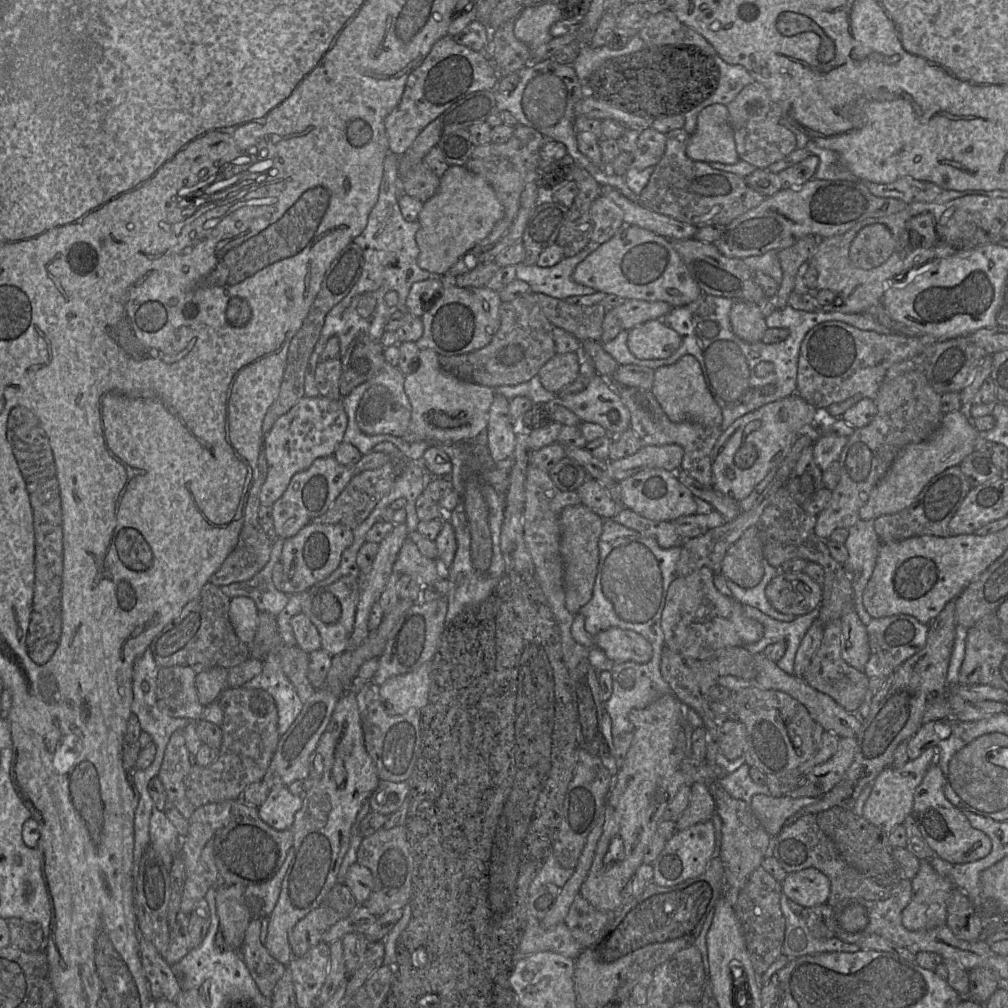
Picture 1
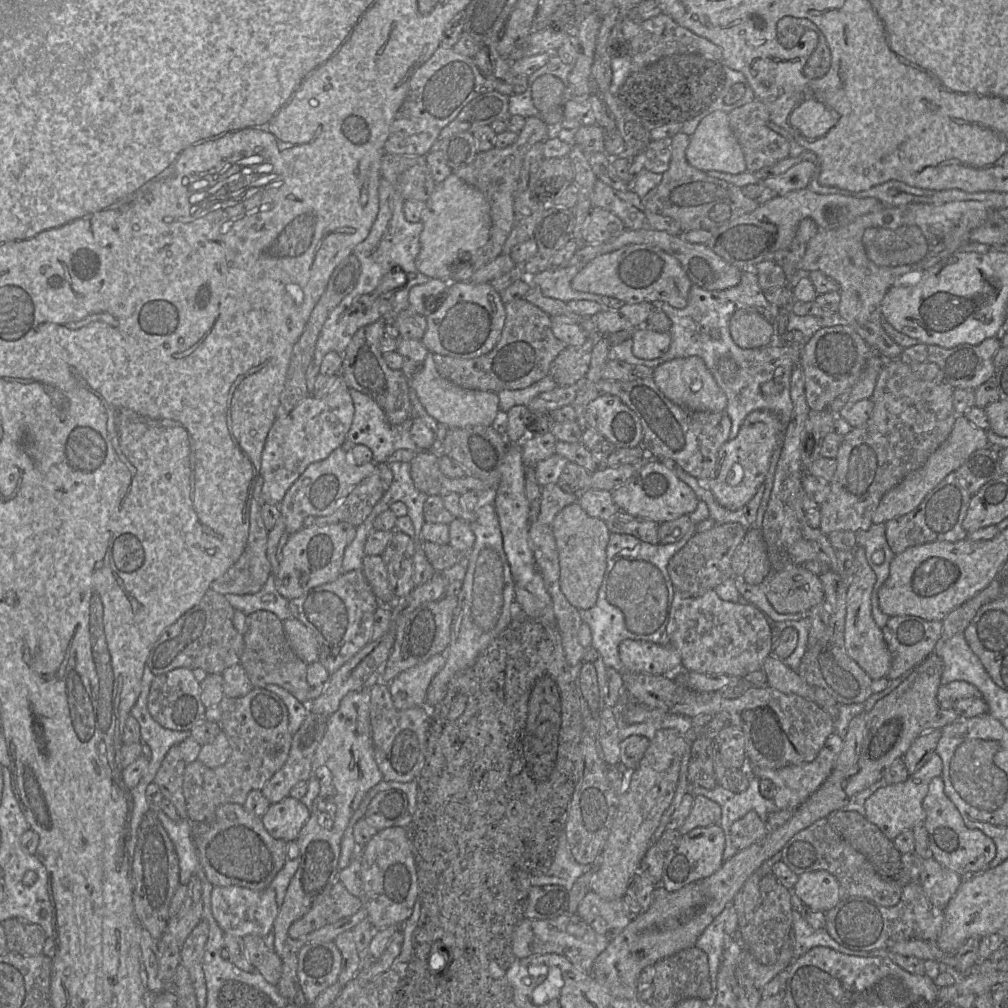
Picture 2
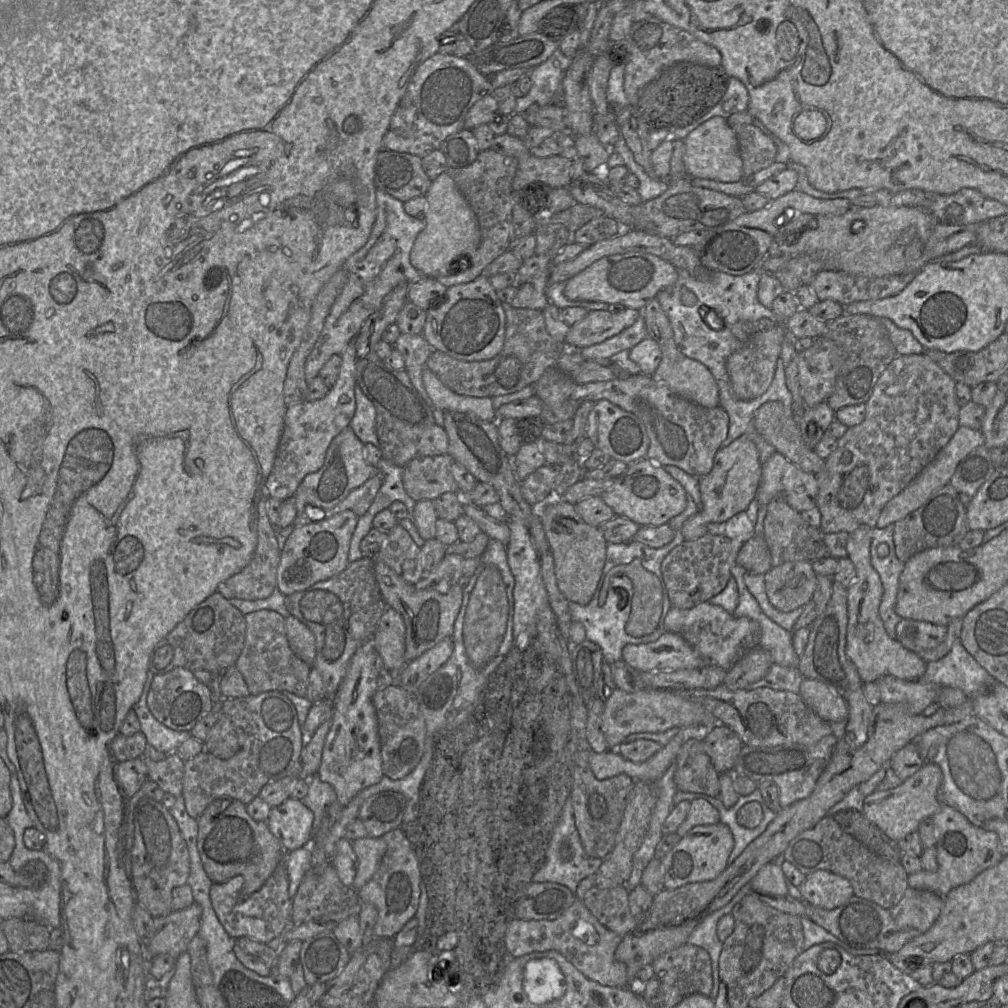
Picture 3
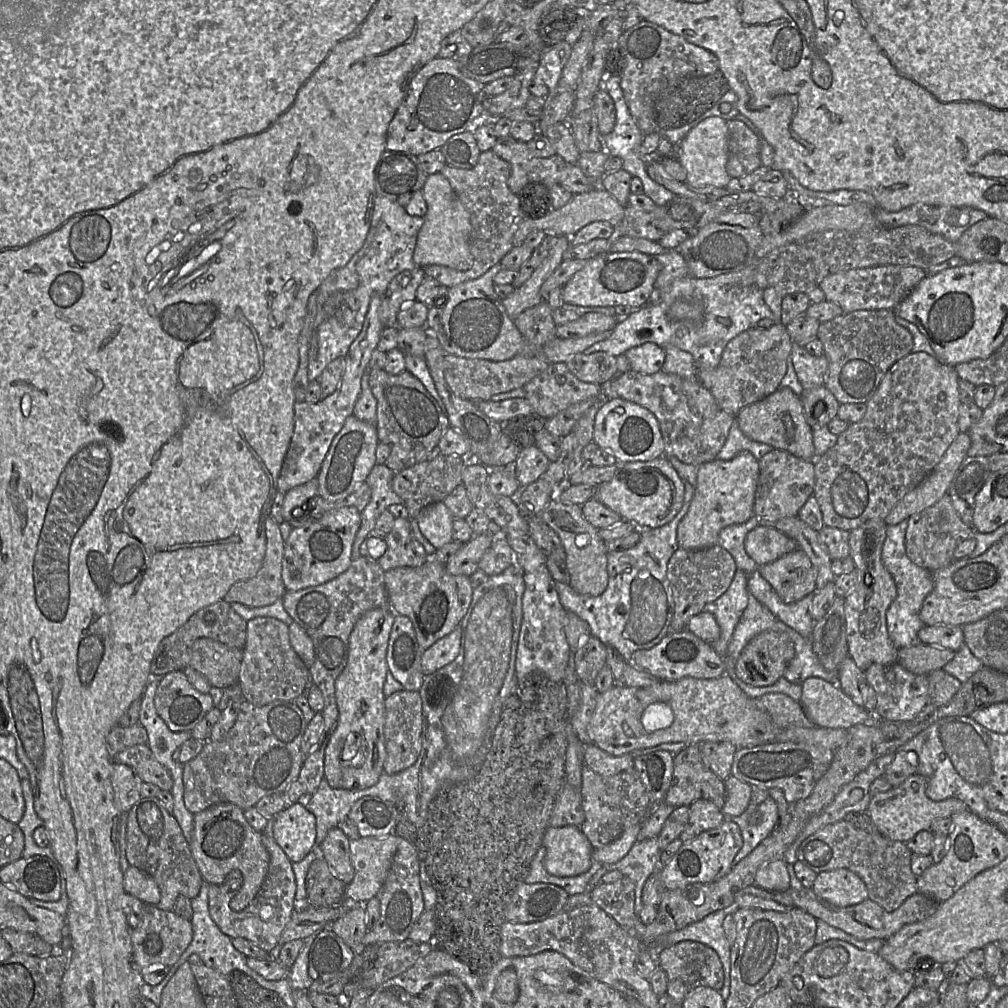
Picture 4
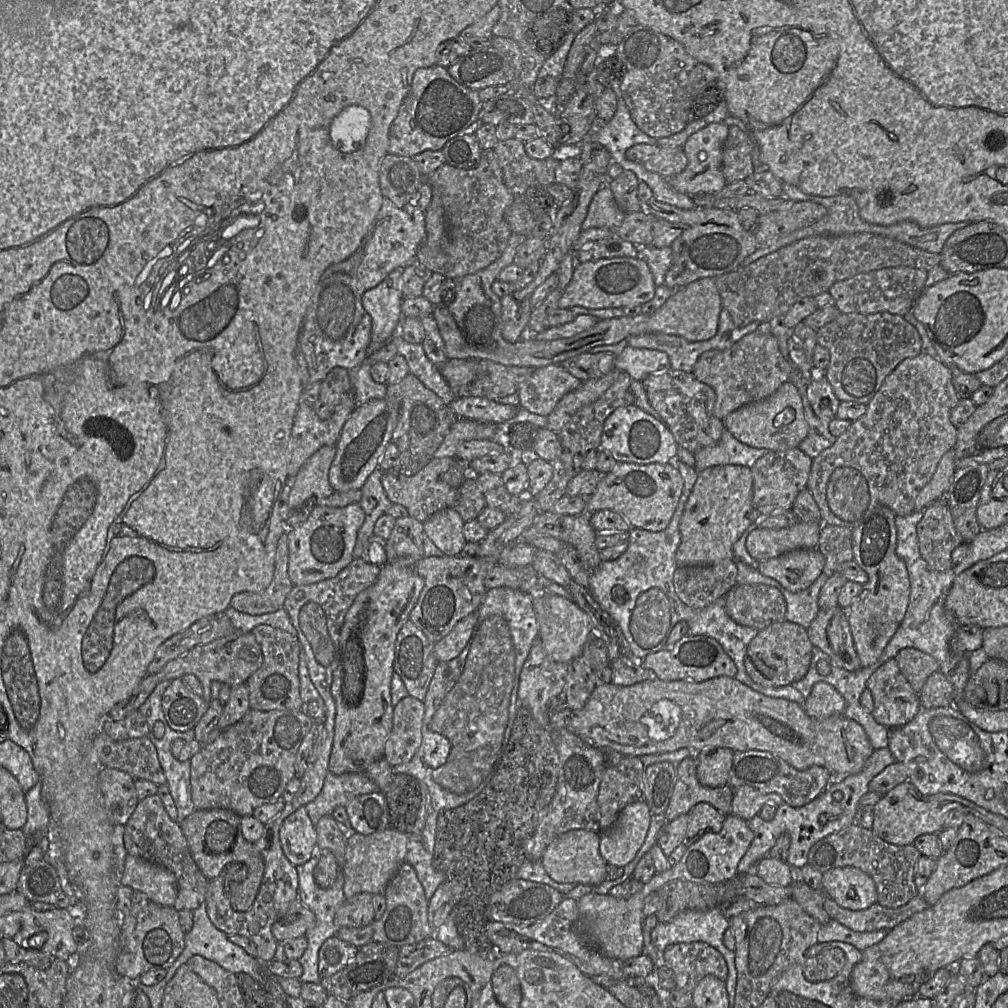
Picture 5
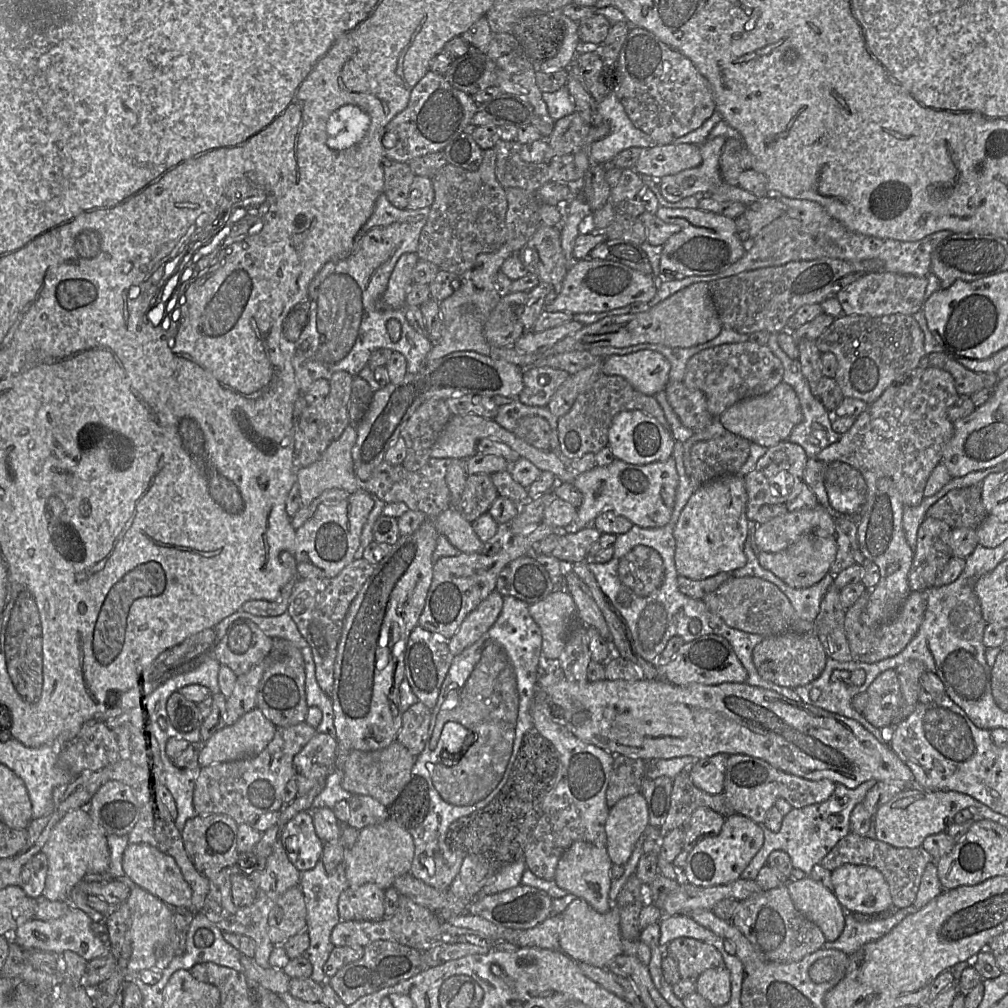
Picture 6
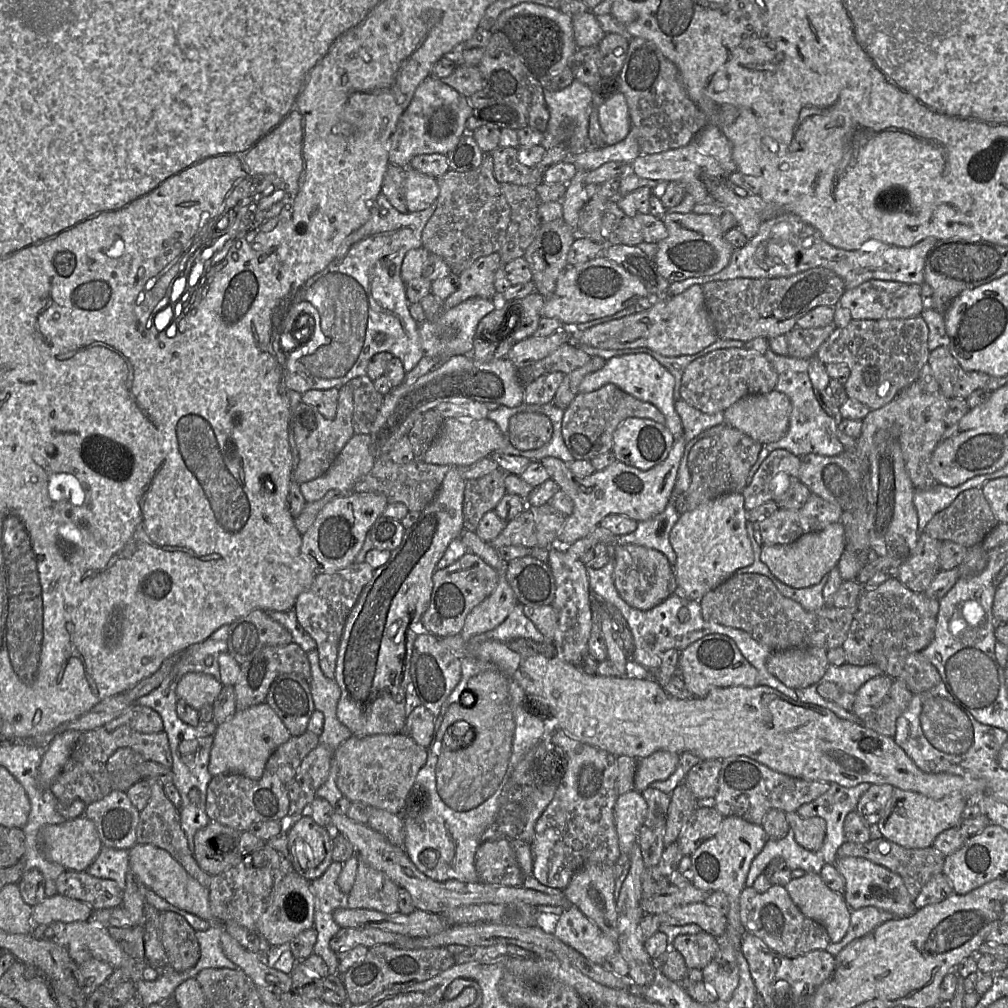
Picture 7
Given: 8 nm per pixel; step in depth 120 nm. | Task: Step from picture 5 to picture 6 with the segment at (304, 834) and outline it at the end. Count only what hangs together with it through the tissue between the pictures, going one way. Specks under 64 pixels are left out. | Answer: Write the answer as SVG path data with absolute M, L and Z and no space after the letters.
M311 811L292 818L283 829L281 840L289 860L300 872L314 868L321 860L324 842L316 834Z

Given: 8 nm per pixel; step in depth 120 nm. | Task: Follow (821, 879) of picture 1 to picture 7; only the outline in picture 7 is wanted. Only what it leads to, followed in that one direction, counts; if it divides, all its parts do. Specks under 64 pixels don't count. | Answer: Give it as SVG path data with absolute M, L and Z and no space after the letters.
M860 857L839 858L835 867L845 880L843 897L851 910L871 906L890 912L896 918L909 917L917 911L901 876L887 868Z

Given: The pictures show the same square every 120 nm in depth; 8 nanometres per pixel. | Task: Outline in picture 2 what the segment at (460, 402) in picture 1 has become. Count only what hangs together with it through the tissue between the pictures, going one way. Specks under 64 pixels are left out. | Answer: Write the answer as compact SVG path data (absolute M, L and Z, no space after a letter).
M431 352L427 354L422 367L410 380L410 387L415 390L427 413L448 429L478 425L498 426L499 398L497 393L464 389L443 378L436 369Z

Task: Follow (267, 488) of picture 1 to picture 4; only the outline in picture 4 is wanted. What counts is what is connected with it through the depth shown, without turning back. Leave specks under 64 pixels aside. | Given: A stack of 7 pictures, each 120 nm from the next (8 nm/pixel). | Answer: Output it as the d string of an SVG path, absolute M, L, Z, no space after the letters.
M383 295L372 296L363 327L344 357L344 369L337 389L319 402L295 403L293 435L277 479L279 493L286 494L291 489L317 477L334 437L342 429L346 419L353 415L361 391L361 379L369 369L372 353L377 349L381 333L385 328L379 319L382 301Z

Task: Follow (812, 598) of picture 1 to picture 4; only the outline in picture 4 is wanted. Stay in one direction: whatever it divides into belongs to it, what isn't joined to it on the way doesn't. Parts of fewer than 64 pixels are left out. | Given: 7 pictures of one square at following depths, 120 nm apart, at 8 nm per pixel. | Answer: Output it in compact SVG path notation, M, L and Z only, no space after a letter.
M800 549L758 569L785 604L795 603L816 590L816 569Z

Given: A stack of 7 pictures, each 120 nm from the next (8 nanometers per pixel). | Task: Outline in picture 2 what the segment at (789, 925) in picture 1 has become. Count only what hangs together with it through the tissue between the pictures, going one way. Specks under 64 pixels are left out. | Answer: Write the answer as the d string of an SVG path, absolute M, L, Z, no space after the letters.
M794 908L792 910L792 917L794 929L794 958L798 958L807 953L809 950L813 949L814 947L819 946L829 947L847 955L858 957L870 957L870 951L853 949L839 944L828 934L825 928L813 928L803 918L799 911L797 911Z

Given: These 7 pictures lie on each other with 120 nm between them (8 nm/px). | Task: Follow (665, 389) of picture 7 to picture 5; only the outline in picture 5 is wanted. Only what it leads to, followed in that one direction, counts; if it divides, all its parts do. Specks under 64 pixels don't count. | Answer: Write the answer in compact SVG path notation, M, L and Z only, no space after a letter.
M634 347L625 348L616 357L615 368L640 382L649 375L663 374L671 369L665 352Z

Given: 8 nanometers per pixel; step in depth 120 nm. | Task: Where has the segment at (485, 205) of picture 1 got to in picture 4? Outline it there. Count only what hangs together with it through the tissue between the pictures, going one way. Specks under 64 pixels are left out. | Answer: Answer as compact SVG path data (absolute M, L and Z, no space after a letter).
M440 172L427 176L421 189L427 205L424 224L418 232L413 253L414 263L423 268L428 265L442 265L459 271L466 271L473 265L469 249L471 233L470 214L452 189L448 179Z

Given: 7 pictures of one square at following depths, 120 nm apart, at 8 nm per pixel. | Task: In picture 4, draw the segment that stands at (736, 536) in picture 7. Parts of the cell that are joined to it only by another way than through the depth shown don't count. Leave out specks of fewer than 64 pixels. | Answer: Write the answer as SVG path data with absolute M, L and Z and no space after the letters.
M748 451L728 461L715 458L701 464L688 513L677 528L678 547L696 550L714 546L723 528L747 522L754 515L758 479L759 461Z

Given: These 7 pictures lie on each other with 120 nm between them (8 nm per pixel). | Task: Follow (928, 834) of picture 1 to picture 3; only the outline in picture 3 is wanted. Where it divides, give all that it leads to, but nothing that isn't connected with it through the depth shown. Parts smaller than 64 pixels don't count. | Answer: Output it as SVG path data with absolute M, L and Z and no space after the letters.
M942 804L940 810L932 816L935 825L936 852L938 870L928 872L921 870L915 874L908 875L908 885L913 889L928 890L940 896L946 896L952 889L969 883L985 869L999 863L1003 856L999 852L999 838L995 832L985 830L973 825L962 813L955 808Z

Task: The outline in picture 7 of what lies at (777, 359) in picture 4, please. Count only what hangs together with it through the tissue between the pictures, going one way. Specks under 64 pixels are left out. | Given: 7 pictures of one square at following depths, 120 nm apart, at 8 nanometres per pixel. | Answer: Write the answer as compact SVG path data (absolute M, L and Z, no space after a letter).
M720 348L688 364L679 393L681 399L695 409L716 414L745 396L772 391L777 381L778 374L765 355L747 348Z

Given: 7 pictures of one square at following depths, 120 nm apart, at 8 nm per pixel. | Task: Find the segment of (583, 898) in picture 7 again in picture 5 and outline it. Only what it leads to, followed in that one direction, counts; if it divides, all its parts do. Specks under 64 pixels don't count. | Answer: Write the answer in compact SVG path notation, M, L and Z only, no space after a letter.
M573 829L557 836L544 850L541 864L547 875L558 883L597 886L606 880L608 865L599 852L599 832Z

